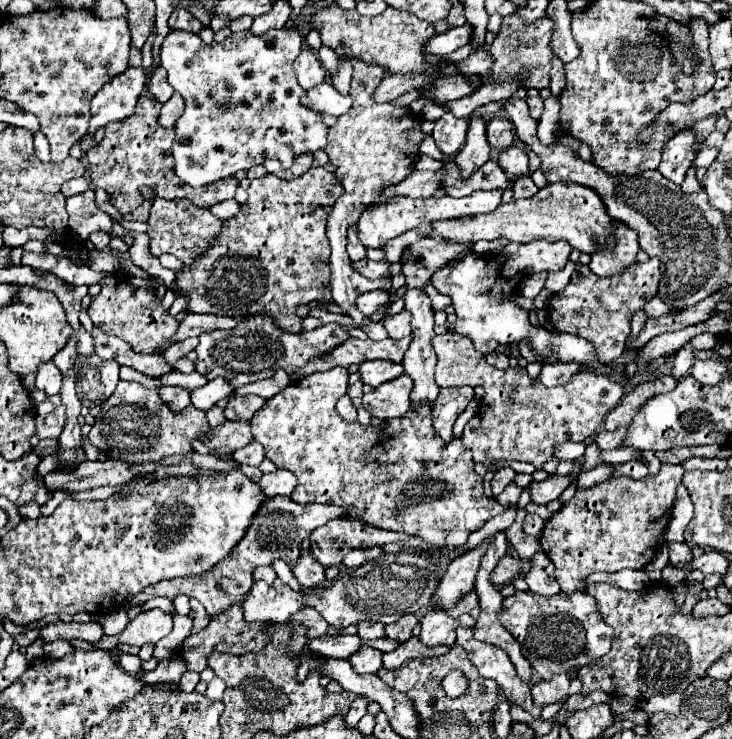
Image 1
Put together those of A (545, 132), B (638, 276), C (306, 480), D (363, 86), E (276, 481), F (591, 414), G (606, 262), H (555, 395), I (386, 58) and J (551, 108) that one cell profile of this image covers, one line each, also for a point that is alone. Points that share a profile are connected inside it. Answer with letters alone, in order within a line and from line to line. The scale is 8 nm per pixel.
A J
B
C
D
E
F H
G
I

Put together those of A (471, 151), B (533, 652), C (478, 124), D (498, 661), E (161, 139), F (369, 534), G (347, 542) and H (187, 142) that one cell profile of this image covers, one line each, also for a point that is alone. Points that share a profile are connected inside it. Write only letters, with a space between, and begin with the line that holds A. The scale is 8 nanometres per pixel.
A C
B
D
E
F G
H

